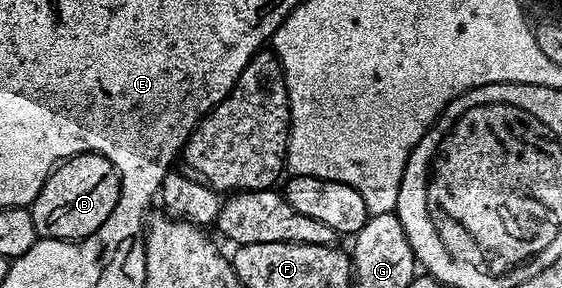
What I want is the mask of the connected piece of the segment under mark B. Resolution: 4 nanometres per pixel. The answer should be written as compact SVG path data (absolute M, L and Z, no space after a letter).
M95 152L69 156L51 172L40 194L29 205L39 237L48 240L83 240L115 215L122 199L122 173Z

